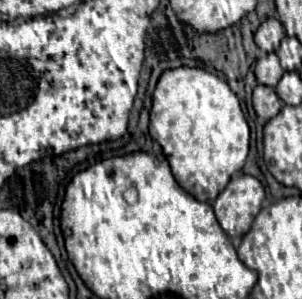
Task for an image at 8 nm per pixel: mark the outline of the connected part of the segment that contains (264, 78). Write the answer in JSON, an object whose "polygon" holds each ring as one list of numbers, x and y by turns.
{"polygon":[[268,52,268,54,260,56,254,72,256,72,258,84,266,84,266,86,276,86,276,82,280,82,280,78,284,74,284,70,278,62,278,56,274,52]]}

